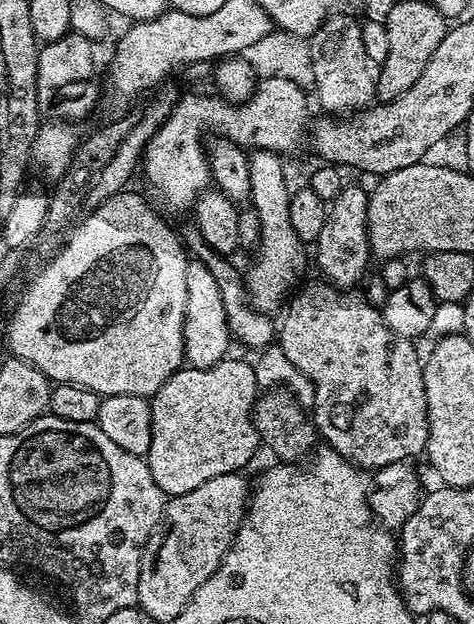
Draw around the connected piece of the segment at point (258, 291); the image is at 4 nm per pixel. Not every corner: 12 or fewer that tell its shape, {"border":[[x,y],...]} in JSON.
{"border":[[255,150],[259,214],[250,305],[269,314],[298,287],[307,248],[290,223],[282,157]]}

